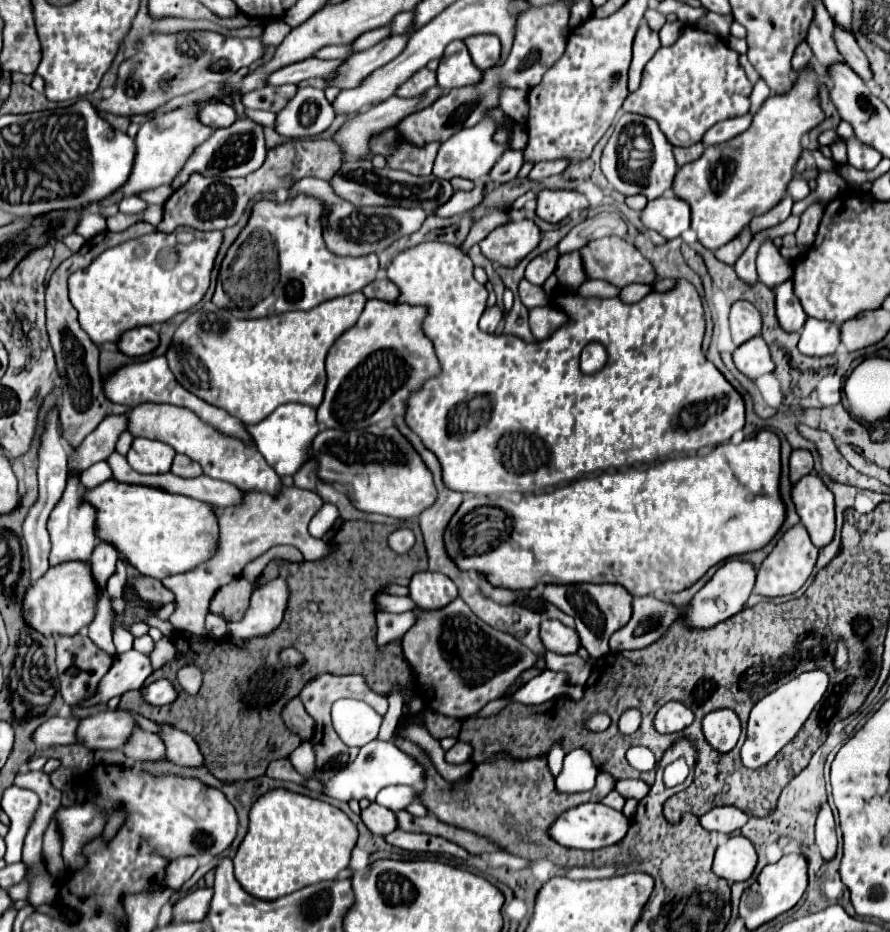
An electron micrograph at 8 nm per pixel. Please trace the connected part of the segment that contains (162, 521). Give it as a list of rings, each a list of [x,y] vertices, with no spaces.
[[[114,478],[106,480],[94,490],[88,490],[84,500],[88,500],[98,510],[96,528],[98,528],[100,538],[106,542],[112,542],[116,550],[124,556],[124,560],[132,562],[144,576],[164,580],[174,574],[184,574],[204,564],[204,560],[208,560],[208,554],[212,556],[212,552],[216,552],[216,542],[218,542],[218,532],[220,532],[216,510],[206,502],[192,500],[190,496],[164,492],[162,488],[156,488],[156,486],[124,484]]]

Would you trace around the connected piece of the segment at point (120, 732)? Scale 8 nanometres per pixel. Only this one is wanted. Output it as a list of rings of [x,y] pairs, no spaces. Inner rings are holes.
[[[98,712],[88,718],[80,718],[76,728],[78,744],[88,750],[112,750],[120,748],[130,736],[134,718],[128,712]]]

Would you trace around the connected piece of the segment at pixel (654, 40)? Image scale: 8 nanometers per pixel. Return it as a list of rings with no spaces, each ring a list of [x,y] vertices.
[[[642,20],[636,38],[634,38],[634,58],[630,64],[630,80],[628,80],[628,88],[630,92],[634,92],[640,86],[640,74],[646,66],[646,62],[654,56],[654,52],[660,48],[660,40],[658,40],[658,32],[654,32],[646,20]]]

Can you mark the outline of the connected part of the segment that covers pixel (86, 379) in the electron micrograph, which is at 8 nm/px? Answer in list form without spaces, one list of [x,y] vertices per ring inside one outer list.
[[[136,222],[130,228],[126,228],[124,232],[100,232],[96,234],[92,240],[88,240],[78,252],[74,252],[70,258],[66,258],[52,274],[48,288],[46,288],[46,320],[48,320],[48,334],[50,334],[50,344],[52,350],[56,354],[56,364],[58,364],[58,372],[62,378],[62,406],[60,406],[60,422],[62,422],[62,434],[64,438],[68,438],[68,442],[72,446],[78,446],[94,428],[96,424],[100,424],[100,420],[106,414],[122,414],[122,412],[130,412],[130,408],[126,406],[118,406],[112,404],[106,396],[104,396],[104,384],[102,384],[102,374],[98,368],[98,356],[100,350],[98,346],[88,338],[88,334],[80,328],[78,324],[78,314],[76,308],[72,306],[70,298],[68,298],[68,276],[72,272],[76,272],[78,268],[86,268],[92,264],[92,260],[96,260],[104,250],[118,246],[126,240],[132,238],[140,238],[144,234],[152,234],[158,228],[148,224],[148,222]]]

